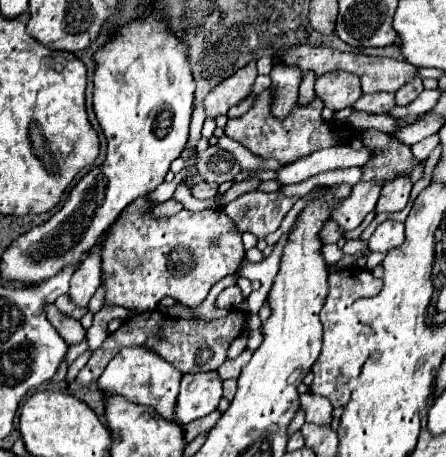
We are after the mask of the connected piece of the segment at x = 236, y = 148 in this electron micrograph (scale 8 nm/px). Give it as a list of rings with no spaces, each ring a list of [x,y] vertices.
[[[226,135],[218,139],[217,146],[229,151],[240,165],[241,170],[262,168],[264,170],[277,171],[284,166],[274,159],[256,157],[243,145],[228,138]]]

